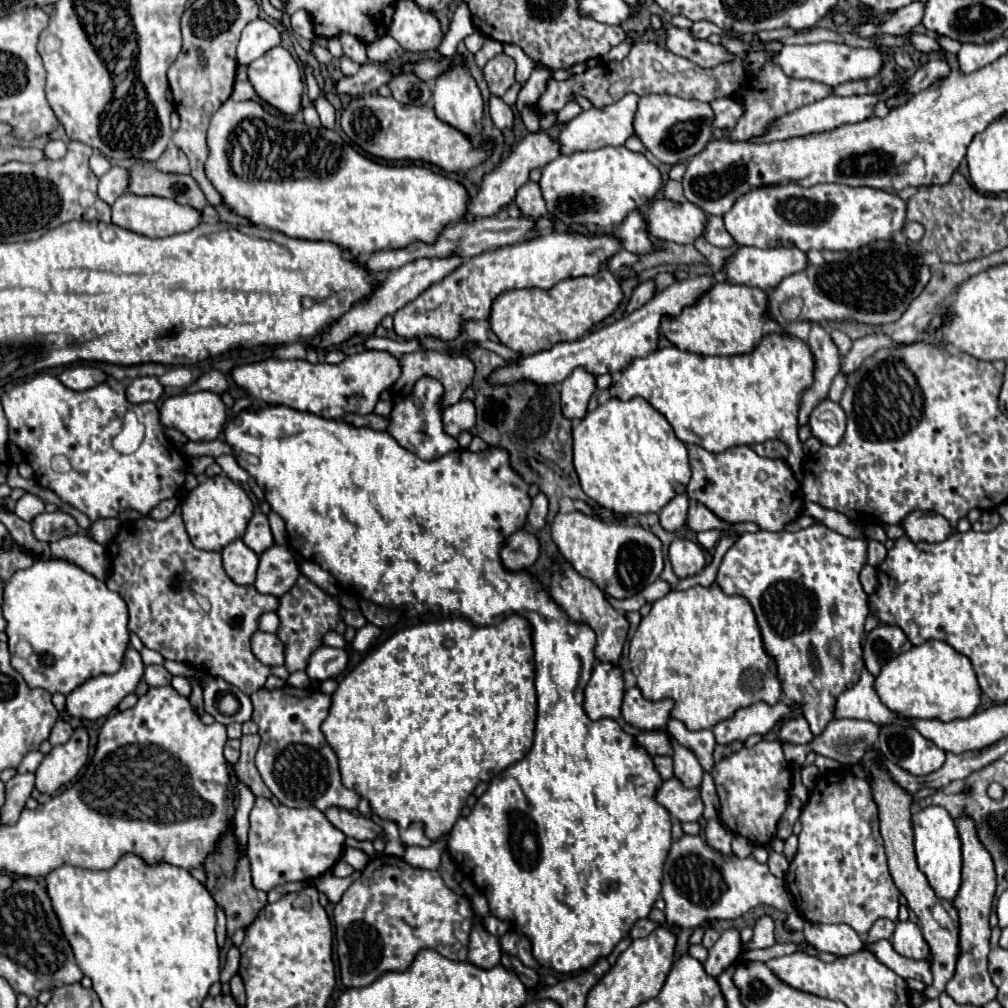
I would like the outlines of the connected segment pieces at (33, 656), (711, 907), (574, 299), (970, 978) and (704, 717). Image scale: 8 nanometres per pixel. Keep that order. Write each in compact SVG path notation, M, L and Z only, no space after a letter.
M38 560L30 568L16 570L4 586L2 610L8 622L6 634L12 654L12 666L24 676L30 688L44 688L50 694L62 692L66 696L88 678L114 674L120 668L122 656L130 644L128 606L124 604L124 598L118 592L108 590L106 582L94 578L68 560Z
M686 834L670 846L664 864L662 898L666 902L666 922L680 928L696 928L710 920L738 918L760 904L774 906L784 914L796 910L786 882L776 878L766 864L760 864L754 856L726 856L710 848L702 836Z
M602 268L594 276L566 278L556 286L552 286L550 290L522 288L502 292L492 302L488 322L492 332L498 336L500 344L520 354L532 354L544 352L544 348L552 348L552 344L558 342L582 338L594 324L610 316L620 302L622 290L618 280L606 268Z
M968 816L958 820L958 834L962 840L962 858L964 858L962 886L954 900L954 908L958 910L958 918L960 918L960 952L958 952L954 976L946 984L946 992L954 998L956 1004L984 1006L986 1002L994 1000L998 994L998 988L992 984L988 972L988 952L990 952L988 916L996 890L996 874L994 874L992 858L988 856L988 850L980 844L974 830L974 822Z
M712 584L712 586L706 586L706 588L704 586L694 586L694 588L688 588L688 590L670 590L664 598L656 600L652 604L652 608L650 608L650 614L642 618L642 622L640 622L634 638L630 640L630 656L628 658L634 662L632 672L638 678L638 688L642 690L642 694L648 700L674 698L672 718L684 722L688 730L714 728L720 720L732 718L732 712L736 712L740 708L748 708L748 704L756 704L756 702L776 704L780 700L780 694L782 694L782 684L780 684L780 678L778 678L778 672L776 672L776 662L772 660L772 656L768 656L768 652L764 648L764 640L760 636L760 626L756 622L756 616L754 616L754 610L752 610L750 602L744 596L728 596L728 594L724 594L718 584Z

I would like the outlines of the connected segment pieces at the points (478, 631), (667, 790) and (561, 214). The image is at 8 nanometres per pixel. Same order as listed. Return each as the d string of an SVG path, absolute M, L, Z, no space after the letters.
M510 616L504 622L500 622L498 626L474 626L464 618L442 618L436 622L432 620L432 622L418 624L414 628L400 630L398 634L388 638L384 644L369 652L348 676L344 676L338 682L338 688L332 694L328 718L322 722L324 738L338 756L342 784L348 790L354 790L362 798L366 798L370 802L372 814L376 814L382 820L394 822L398 828L408 828L410 824L420 822L424 826L424 834L430 840L440 840L440 838L448 836L466 804L466 798L472 794L472 790L480 782L490 780L492 776L504 772L514 762L522 760L528 754L528 750L532 748L534 724L536 724L536 694L534 694L532 656L534 656L534 650L532 650L530 626L520 616Z
M670 778L662 784L656 800L670 812L672 818L678 818L680 822L698 822L704 812L700 790L684 788L676 778Z
M606 146L592 152L558 156L544 166L540 186L548 214L554 220L566 226L580 224L594 230L612 230L622 224L628 212L638 210L654 200L656 192L662 188L662 176L644 154L632 152L624 146Z

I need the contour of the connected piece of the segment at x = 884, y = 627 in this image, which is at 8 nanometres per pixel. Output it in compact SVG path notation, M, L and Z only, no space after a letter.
M878 624L866 636L866 646L864 646L866 668L876 676L888 660L896 658L898 654L902 654L910 648L912 648L912 644L910 644L908 636L904 636L902 628L896 628L890 624Z

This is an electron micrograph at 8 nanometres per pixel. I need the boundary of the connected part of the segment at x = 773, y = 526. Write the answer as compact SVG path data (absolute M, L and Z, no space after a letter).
M690 444L688 452L692 478L686 486L686 494L712 510L720 520L728 524L754 522L760 530L782 532L786 524L804 514L802 486L792 476L786 460L762 458L750 446L734 446L720 454L712 454Z

